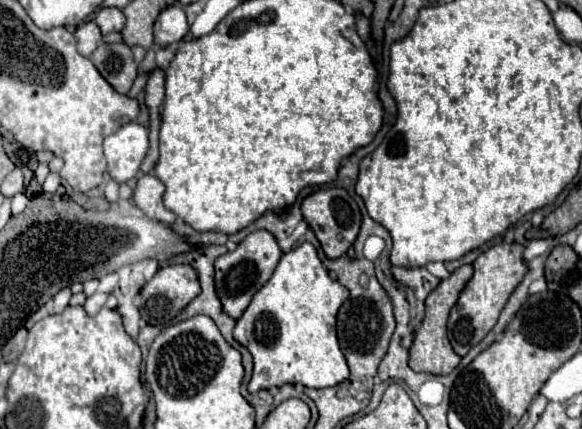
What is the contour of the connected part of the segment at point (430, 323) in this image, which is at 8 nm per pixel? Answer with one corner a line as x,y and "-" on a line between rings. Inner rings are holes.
460,266
448,278
444,278
440,282
440,286
436,286
436,290
432,290
432,294
428,294
424,322
422,322
420,330
416,332
414,342
412,342
410,350
408,350
410,352
408,364
410,364
412,370
416,370
416,372
428,372
428,374
450,374
458,366
460,356
452,350
452,346
448,342
446,320
448,320
450,308
456,304
458,294
462,292
462,288
466,286
466,282
470,280
470,276
472,276
472,266

